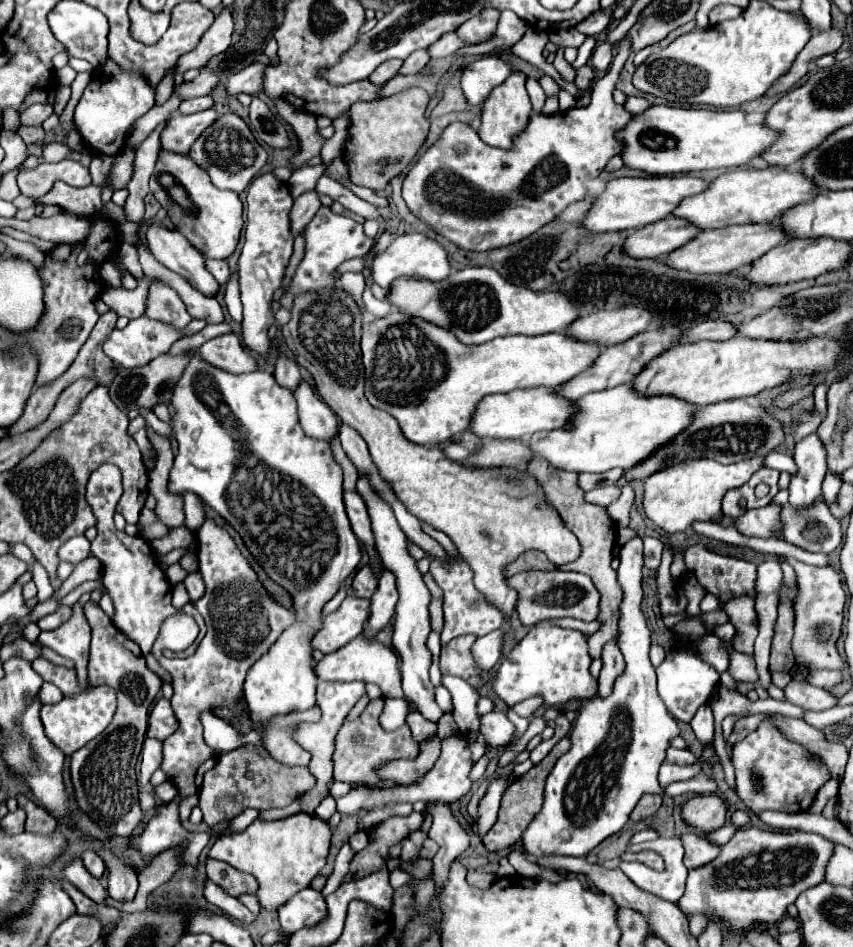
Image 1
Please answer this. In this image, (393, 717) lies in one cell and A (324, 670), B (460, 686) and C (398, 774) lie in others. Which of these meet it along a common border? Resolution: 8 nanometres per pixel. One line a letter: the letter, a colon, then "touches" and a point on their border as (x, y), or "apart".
A: touches (395, 697)
B: apart
C: apart

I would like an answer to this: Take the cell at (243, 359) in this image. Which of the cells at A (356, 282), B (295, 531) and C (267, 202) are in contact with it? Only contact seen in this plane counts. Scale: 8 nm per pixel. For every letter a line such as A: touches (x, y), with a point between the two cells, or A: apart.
A: apart
B: touches (222, 368)
C: touches (246, 347)

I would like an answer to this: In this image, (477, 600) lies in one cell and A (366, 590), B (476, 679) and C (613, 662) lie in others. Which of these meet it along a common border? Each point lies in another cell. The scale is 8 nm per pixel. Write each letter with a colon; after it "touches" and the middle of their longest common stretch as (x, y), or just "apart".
A: apart
B: touches (460, 635)
C: apart

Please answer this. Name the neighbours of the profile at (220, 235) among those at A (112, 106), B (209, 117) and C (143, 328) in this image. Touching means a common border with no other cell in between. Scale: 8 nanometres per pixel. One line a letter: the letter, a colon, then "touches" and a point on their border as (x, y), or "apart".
A: apart
B: touches (173, 152)
C: apart

